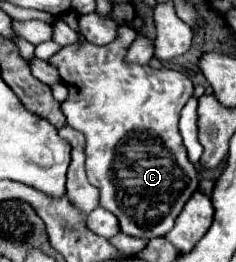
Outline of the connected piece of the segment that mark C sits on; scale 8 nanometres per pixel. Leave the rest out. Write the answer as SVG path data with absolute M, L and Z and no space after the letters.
M119 25L118 33L117 40L107 46L95 46L91 42L75 42L63 46L59 54L55 54L55 58L47 62L59 70L61 80L69 88L69 96L61 104L61 112L65 114L67 124L75 130L81 130L87 138L87 176L89 182L101 192L101 206L119 218L121 232L129 236L165 236L173 228L175 218L183 210L189 196L199 186L197 170L187 156L177 126L181 108L193 94L193 82L189 74L181 70L155 70L149 64L141 66L125 62L136 32L127 25Z

